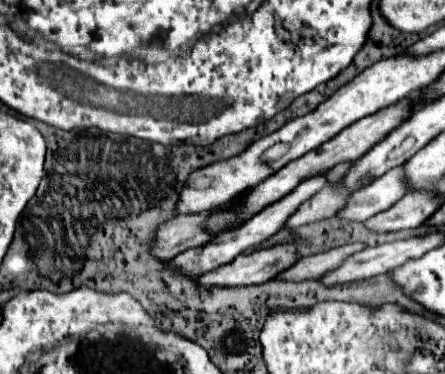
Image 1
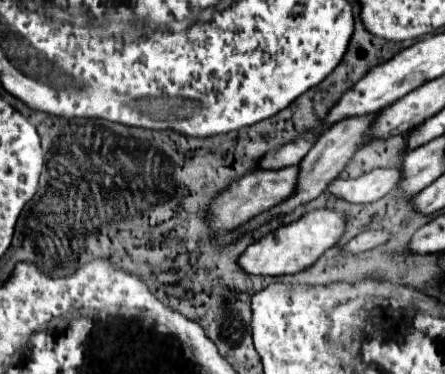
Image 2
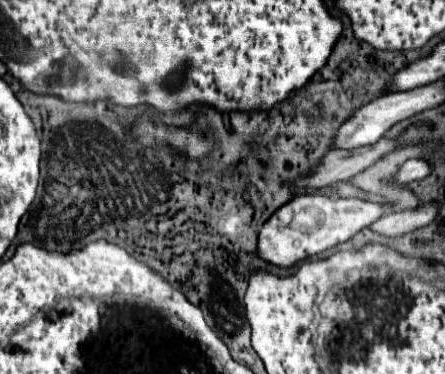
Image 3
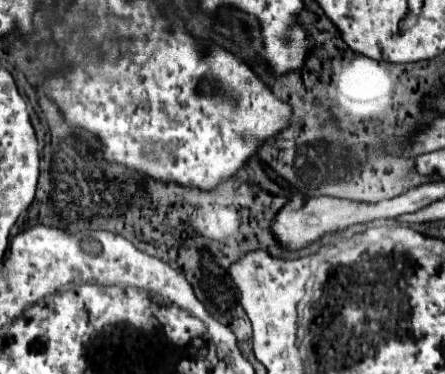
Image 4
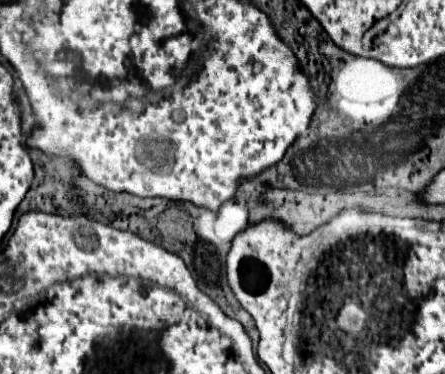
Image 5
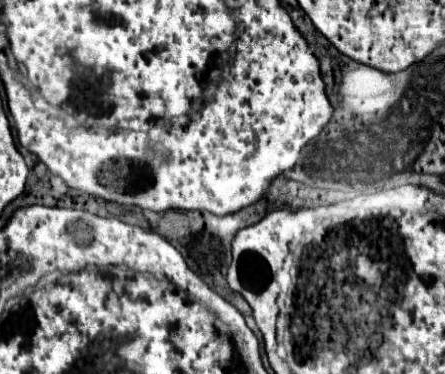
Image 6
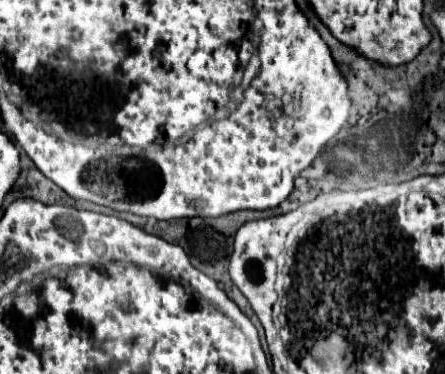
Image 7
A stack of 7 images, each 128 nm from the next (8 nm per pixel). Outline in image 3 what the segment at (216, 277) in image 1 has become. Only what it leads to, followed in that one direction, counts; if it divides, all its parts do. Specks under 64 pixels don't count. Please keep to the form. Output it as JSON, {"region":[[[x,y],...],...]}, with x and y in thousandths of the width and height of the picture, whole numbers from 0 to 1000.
{"region":[[[724,519],[665,524],[638,545],[620,572],[589,604],[580,631],[580,684],[616,711],[652,717],[697,684],[710,684],[755,652],[787,642],[800,620],[831,604],[840,588],[876,567],[876,545],[836,545],[818,535],[742,529]]]}

